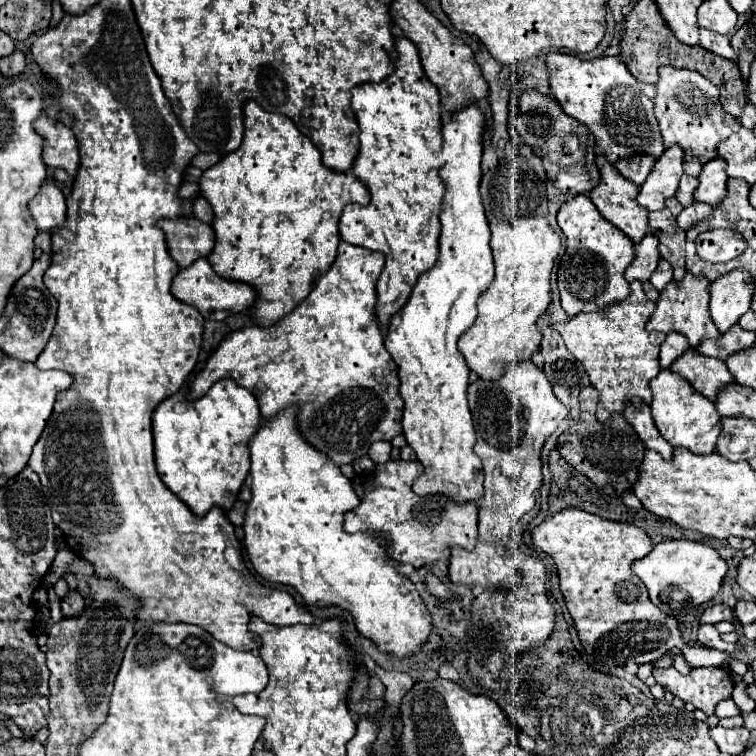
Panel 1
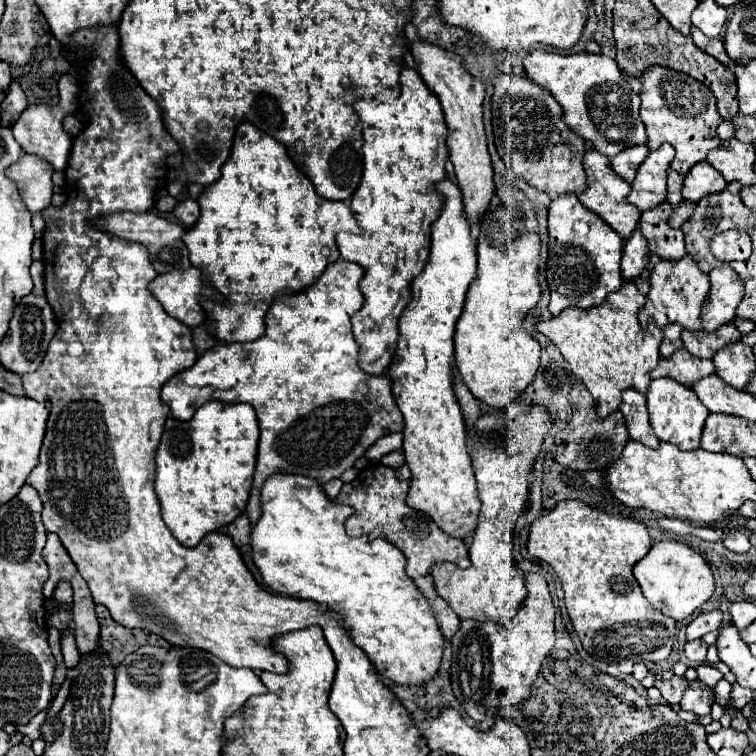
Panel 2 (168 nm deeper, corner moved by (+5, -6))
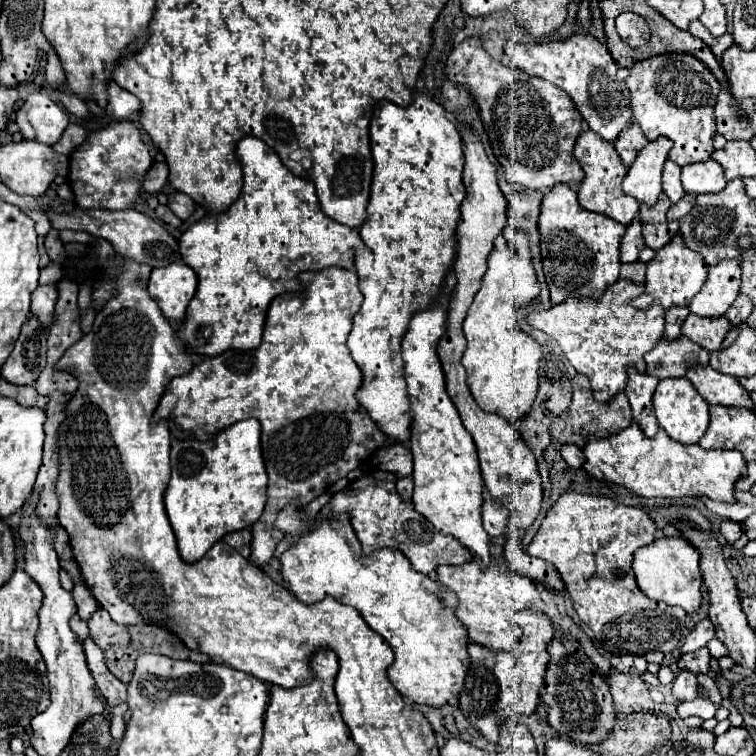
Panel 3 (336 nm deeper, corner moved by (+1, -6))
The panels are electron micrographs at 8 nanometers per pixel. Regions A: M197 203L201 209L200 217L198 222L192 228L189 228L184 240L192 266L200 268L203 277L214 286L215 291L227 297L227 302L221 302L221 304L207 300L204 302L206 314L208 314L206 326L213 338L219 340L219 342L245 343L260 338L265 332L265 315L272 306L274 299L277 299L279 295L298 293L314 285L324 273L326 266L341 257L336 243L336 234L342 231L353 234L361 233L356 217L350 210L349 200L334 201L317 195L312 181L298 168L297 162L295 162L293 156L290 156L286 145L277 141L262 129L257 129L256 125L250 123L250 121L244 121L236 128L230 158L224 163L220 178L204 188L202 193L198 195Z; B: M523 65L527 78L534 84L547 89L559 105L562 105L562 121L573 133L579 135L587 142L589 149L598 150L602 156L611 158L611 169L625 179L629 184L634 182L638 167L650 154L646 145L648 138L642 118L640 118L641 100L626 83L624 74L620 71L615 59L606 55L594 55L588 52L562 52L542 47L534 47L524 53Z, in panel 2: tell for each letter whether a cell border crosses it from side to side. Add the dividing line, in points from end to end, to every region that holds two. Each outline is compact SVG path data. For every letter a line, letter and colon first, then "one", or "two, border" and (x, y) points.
A: one
B: two, border (645, 145), (636, 144), (610, 157)

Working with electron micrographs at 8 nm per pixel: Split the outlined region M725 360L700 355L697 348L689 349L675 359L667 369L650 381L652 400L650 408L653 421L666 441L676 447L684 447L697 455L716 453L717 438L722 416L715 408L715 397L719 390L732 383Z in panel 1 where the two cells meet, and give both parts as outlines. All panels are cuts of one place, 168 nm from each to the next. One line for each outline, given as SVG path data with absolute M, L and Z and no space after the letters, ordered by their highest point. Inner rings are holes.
M691 346L668 369L684 377L700 395L710 400L715 400L723 385L734 380L725 360L700 355Z
M668 368L662 369L654 379L651 379L650 388L653 421L659 433L673 448L684 447L697 455L716 453L722 416L715 408L714 400L700 395L684 377Z

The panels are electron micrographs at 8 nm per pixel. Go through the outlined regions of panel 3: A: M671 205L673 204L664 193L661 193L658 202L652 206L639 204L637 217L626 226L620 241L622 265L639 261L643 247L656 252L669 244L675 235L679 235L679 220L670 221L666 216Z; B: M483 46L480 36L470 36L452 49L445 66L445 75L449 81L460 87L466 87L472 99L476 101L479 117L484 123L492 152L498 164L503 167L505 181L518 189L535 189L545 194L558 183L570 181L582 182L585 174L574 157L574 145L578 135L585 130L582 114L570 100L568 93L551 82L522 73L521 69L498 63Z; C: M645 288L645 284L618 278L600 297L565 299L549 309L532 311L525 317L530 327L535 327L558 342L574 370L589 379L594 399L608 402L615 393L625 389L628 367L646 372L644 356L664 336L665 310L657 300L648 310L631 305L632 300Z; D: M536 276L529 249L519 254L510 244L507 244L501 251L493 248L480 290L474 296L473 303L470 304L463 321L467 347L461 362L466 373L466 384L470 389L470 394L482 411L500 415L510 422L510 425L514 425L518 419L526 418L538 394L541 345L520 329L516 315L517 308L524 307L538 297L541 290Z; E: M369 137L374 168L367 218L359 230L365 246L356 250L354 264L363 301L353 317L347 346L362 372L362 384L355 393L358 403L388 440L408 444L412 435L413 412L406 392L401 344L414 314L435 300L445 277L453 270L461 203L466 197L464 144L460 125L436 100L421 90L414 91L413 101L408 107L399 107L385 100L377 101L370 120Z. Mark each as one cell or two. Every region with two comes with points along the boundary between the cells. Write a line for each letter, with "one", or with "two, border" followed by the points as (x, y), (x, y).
A: two, border (637, 215), (641, 224), (641, 237), (645, 246)
B: one
C: one
D: one
E: one

